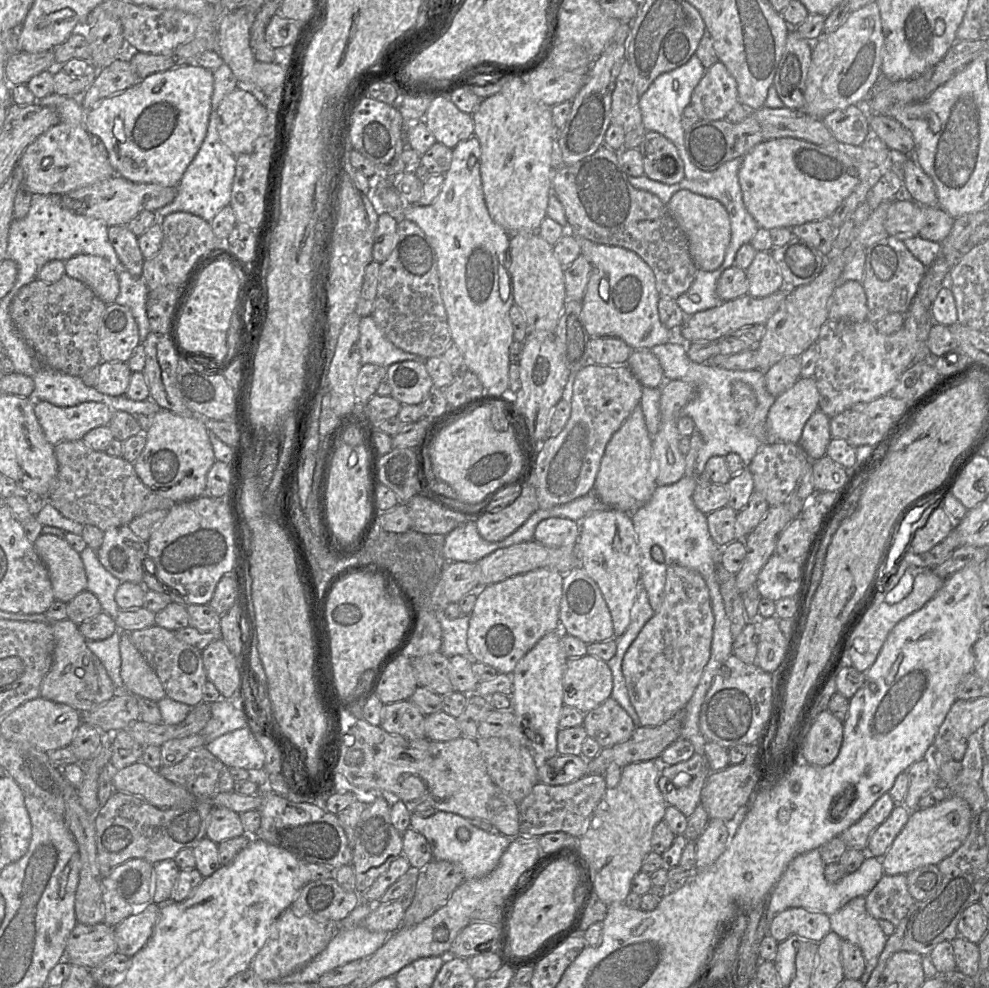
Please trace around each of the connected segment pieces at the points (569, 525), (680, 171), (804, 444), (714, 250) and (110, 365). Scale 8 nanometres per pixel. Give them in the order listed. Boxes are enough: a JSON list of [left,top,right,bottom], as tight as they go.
[[534,517,580,547],[637,131,684,185],[799,409,832,461],[667,190,731,272],[95,361,132,396]]

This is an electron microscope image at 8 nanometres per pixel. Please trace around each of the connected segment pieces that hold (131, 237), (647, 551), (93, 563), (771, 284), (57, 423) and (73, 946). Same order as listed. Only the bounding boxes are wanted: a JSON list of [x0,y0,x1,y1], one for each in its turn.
[[108,225,145,277],[631,476,733,754],[80,546,122,618],[745,251,785,298],[35,401,113,446],[64,922,116,968]]

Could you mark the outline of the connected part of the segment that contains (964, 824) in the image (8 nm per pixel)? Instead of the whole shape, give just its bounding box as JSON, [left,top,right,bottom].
[881,795,971,875]

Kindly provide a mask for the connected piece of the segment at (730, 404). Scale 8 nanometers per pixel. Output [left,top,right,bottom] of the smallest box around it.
[650,339,776,476]

